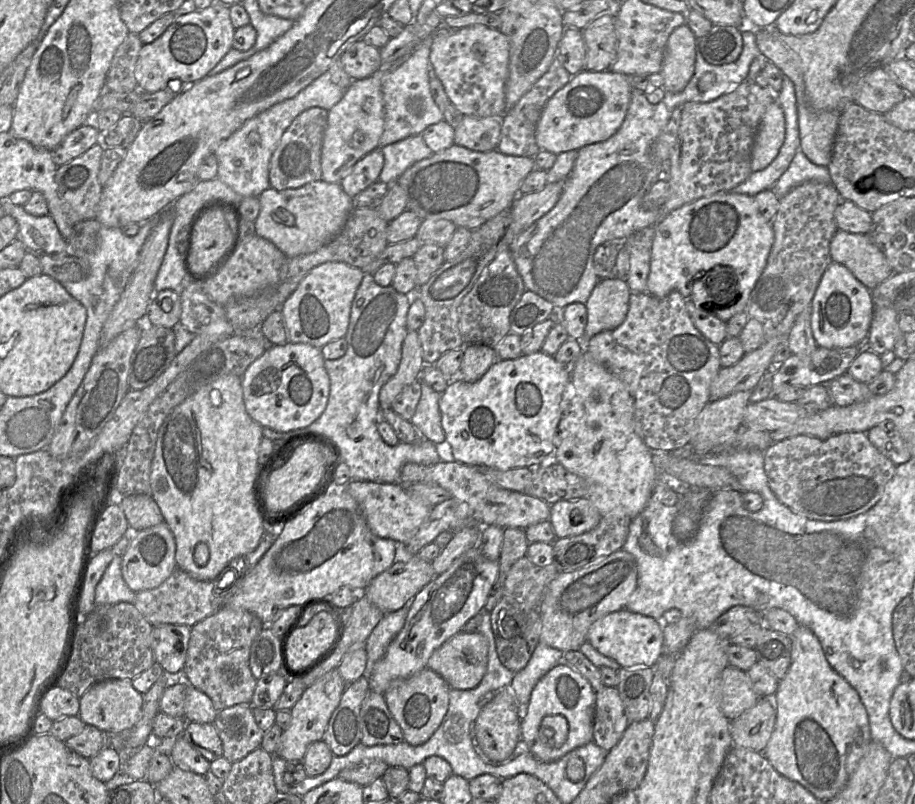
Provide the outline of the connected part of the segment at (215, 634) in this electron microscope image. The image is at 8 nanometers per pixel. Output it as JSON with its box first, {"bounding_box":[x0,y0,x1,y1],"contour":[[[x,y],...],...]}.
{"bounding_box":[184,607,268,712],"contour":[[[222,607],[214,615],[191,627],[191,638],[184,666],[185,680],[204,692],[218,712],[234,705],[250,705],[257,685],[249,664],[250,648],[253,640],[265,626],[268,625],[264,625],[258,617],[248,611]]]}

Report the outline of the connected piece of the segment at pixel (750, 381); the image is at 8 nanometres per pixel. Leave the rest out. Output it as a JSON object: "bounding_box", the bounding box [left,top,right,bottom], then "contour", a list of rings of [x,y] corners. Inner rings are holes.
{"bounding_box":[710,337,786,401],"contour":[[[775,337],[766,340],[758,349],[745,354],[735,365],[722,367],[710,385],[710,401],[753,390],[767,372],[778,346],[786,339]]]}

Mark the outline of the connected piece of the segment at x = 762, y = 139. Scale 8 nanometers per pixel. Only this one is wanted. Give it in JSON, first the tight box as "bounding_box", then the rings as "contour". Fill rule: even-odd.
{"bounding_box":[751,100,785,171],"contour":[[[774,100],[759,123],[751,150],[751,171],[765,169],[778,155],[785,138],[784,113]]]}

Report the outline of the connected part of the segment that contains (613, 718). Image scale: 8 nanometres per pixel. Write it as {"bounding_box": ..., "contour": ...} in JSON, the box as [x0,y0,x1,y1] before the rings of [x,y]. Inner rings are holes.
{"bounding_box":[593,686,629,753],"contour":[[[603,686],[596,692],[593,742],[607,753],[619,742],[629,724],[616,687]]]}

